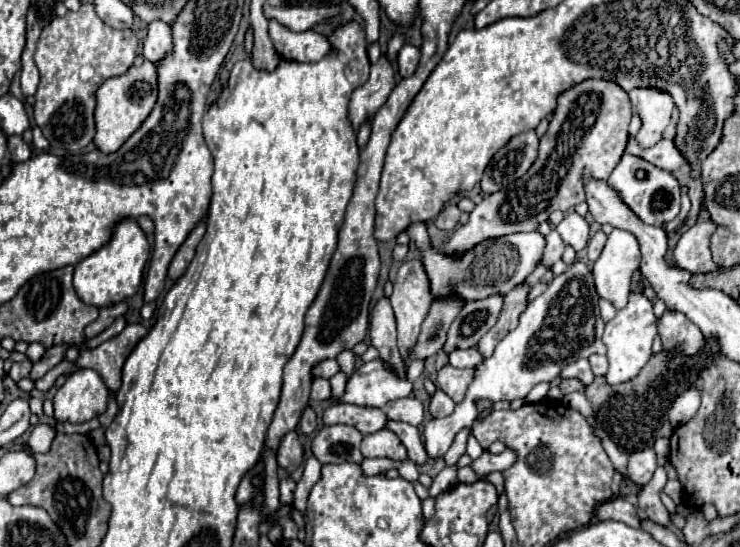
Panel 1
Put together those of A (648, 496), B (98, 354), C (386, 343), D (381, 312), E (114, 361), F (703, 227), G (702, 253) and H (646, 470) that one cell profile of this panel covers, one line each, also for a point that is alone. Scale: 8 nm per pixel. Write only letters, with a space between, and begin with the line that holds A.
A
B E
C D
F G
H

